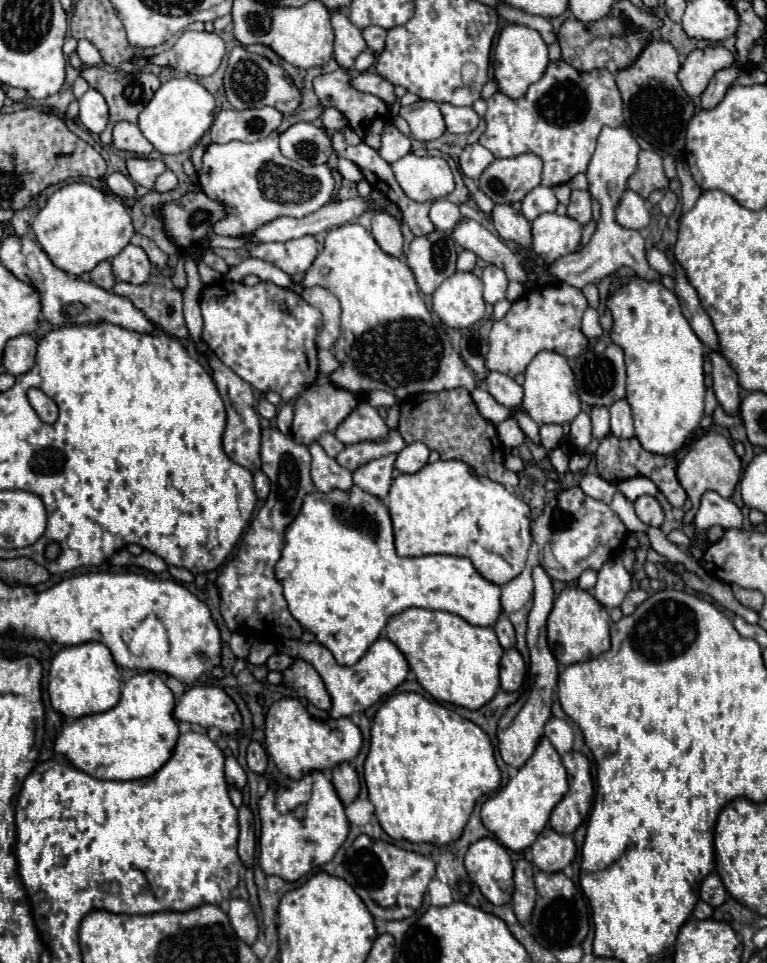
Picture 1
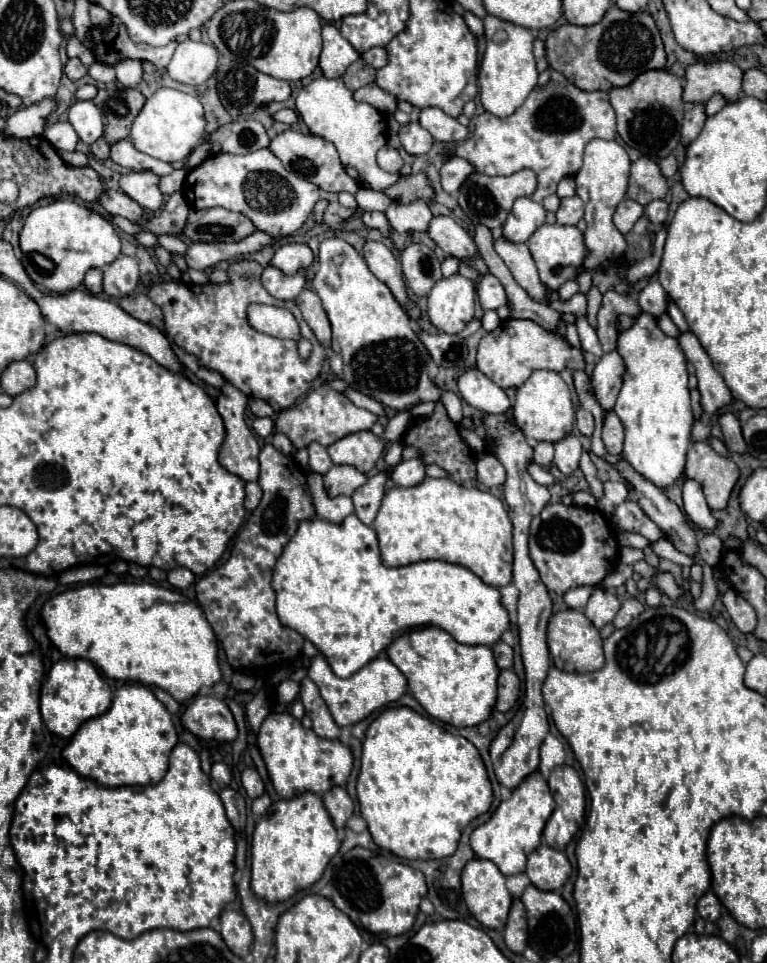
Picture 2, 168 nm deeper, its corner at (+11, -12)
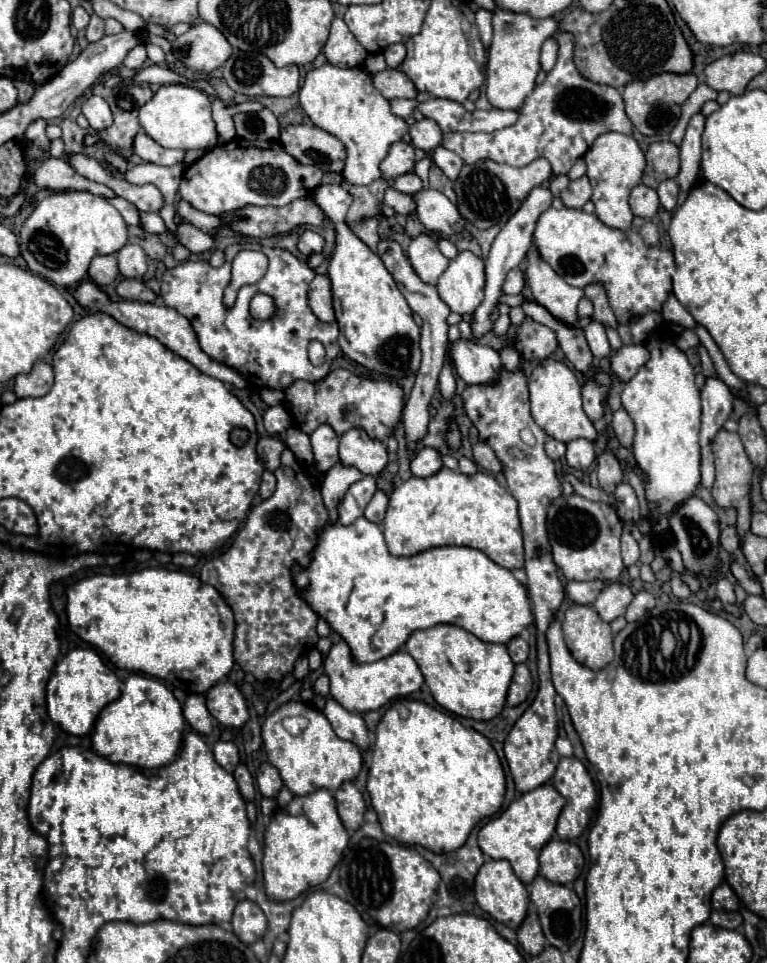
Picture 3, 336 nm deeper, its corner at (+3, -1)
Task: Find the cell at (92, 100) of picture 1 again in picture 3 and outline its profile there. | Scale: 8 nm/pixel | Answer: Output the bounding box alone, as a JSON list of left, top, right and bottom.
[82,96,112,132]

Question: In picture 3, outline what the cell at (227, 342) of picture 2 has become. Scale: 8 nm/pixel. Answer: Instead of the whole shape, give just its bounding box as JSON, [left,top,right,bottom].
[160,242,340,390]

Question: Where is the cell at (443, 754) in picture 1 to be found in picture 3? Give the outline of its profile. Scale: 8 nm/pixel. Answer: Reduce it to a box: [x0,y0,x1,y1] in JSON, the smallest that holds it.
[368,700,506,854]

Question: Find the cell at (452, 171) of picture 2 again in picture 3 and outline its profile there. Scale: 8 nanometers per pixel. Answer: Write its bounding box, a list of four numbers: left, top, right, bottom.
[432,146,464,180]

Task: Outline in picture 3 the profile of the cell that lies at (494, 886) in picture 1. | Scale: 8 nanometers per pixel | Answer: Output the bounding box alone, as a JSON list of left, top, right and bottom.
[474,860,528,928]

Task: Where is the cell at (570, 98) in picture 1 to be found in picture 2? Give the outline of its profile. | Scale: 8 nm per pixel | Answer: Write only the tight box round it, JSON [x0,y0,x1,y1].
[452,83,616,203]

